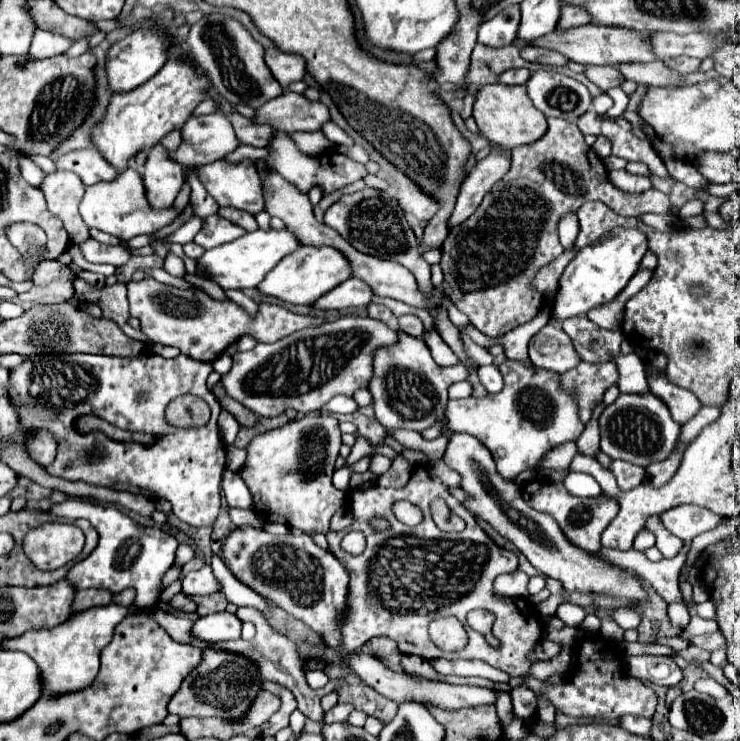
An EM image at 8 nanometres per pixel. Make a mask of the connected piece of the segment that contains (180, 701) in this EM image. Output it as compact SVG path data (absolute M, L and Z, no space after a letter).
M204 648L204 660L200 662L200 666L196 666L196 670L192 670L192 674L180 684L180 690L176 690L176 694L170 698L168 712L180 718L218 716L222 720L234 722L242 720L250 712L260 692L262 678L254 662L250 662L242 654L228 654L228 650Z

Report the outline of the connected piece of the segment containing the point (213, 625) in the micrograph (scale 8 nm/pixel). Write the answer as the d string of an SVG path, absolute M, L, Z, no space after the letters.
M214 612L200 616L192 626L192 636L206 640L206 642L222 642L222 640L236 640L240 638L242 622L236 614L230 612Z

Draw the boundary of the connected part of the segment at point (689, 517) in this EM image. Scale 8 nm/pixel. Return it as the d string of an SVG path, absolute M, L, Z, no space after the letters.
M684 504L672 510L666 510L660 518L664 526L668 528L668 532L682 538L684 542L692 542L692 538L696 538L698 534L714 530L724 520L718 514L712 514L708 508L692 506L692 504Z

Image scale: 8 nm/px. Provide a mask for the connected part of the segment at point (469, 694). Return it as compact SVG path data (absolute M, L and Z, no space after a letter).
M344 654L344 658L350 656L350 666L352 670L362 678L362 682L366 682L368 686L372 686L376 692L392 698L394 702L420 702L424 706L440 706L442 710L460 710L466 706L482 706L482 704L494 704L496 702L496 694L488 688L478 688L478 686L456 686L456 684L448 684L448 682L436 682L436 680L416 680L408 674L402 672L394 672L390 668L386 668L380 660L376 658L368 658L366 654Z

